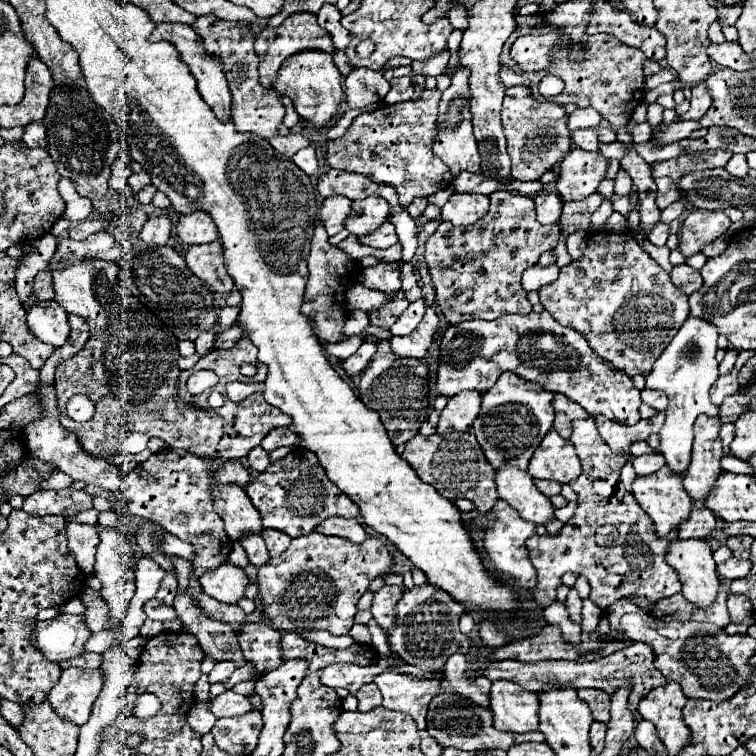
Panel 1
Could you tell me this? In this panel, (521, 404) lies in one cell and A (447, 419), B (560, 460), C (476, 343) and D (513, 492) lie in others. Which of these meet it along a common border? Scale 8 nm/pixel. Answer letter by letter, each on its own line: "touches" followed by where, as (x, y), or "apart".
A: touches (478, 413)
B: touches (536, 447)
C: touches (522, 378)
D: touches (511, 465)

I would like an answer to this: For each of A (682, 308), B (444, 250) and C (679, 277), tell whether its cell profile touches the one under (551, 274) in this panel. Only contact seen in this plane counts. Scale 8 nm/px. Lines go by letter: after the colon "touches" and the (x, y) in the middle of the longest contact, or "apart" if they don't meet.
A: touches (551, 282)
B: touches (522, 275)
C: apart

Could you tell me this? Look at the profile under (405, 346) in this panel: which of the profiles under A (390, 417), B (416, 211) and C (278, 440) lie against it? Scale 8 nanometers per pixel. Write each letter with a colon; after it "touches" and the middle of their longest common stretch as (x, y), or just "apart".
A: touches (400, 355)
B: apart
C: apart

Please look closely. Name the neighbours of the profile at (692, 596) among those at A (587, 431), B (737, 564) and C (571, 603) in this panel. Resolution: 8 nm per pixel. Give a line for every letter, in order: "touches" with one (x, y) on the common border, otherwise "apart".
A: touches (671, 565)
B: touches (716, 571)
C: apart

